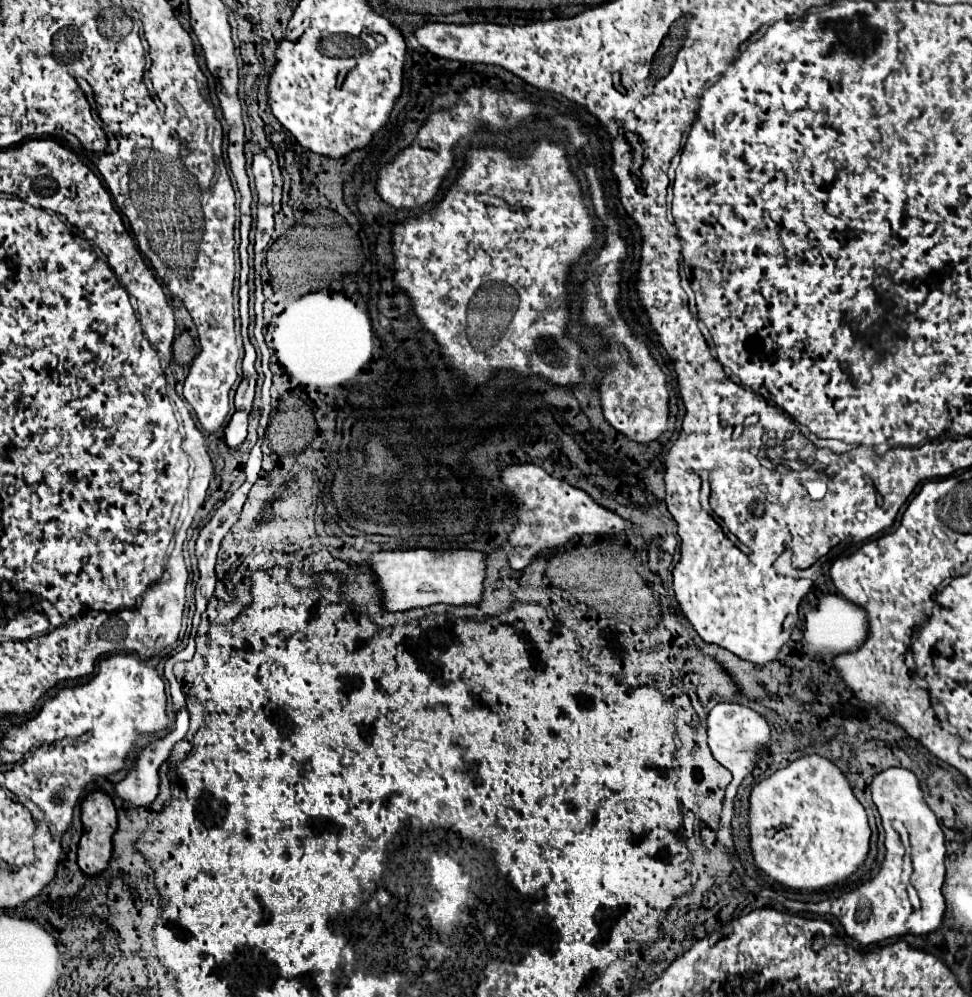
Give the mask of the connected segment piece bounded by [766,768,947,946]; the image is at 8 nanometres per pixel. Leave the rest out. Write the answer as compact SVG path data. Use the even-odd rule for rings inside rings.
M905 768L881 770L873 776L869 790L871 790L871 798L873 798L873 802L875 802L875 806L881 814L881 822L883 822L883 828L885 828L887 854L885 854L885 862L881 866L881 872L871 882L859 886L857 890L853 890L849 894L843 894L841 898L826 899L825 902L809 903L791 900L780 894L766 896L778 899L778 902L786 909L795 913L806 912L822 917L829 915L831 918L837 918L841 922L845 934L849 938L857 940L861 946L881 944L883 940L897 940L897 938L907 936L907 934L913 934L913 936L931 934L931 932L941 928L943 918L945 918L945 908L947 908L943 892L941 892L943 882L945 882L945 838L943 838L943 832L939 828L939 822L937 822L935 814L929 810L929 806L925 804L921 788L919 788L919 780L911 770L905 770ZM908 850L910 850L911 862L913 862L913 874L910 876L910 883L913 884L912 891L907 891L907 888L905 888L907 884L902 881L903 866L901 870L901 864L903 864L903 857Z

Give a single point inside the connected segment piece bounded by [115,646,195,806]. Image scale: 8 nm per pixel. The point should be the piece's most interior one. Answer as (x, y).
(139, 787)

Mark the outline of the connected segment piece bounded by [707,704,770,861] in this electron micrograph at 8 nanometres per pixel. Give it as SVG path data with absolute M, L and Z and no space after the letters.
M717 704L707 716L707 734L709 734L709 748L713 758L725 766L732 774L732 781L726 788L723 799L723 809L717 831L717 842L728 849L729 858L734 861L734 842L731 822L734 815L734 802L739 782L752 772L757 761L768 747L770 728L767 721L756 711L743 704Z

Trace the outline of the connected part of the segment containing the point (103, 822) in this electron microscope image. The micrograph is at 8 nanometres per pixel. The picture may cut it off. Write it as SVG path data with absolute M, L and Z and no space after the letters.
M95 790L81 802L83 836L79 842L79 868L93 876L107 868L111 858L111 836L117 828L117 810L113 798Z

